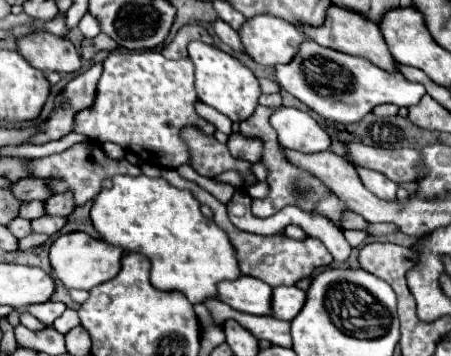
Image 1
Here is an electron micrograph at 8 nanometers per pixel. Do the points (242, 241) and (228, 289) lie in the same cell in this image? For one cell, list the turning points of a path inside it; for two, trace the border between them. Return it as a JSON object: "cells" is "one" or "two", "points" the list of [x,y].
{"cells":"two","points":[[242,275],[258,278],[259,280],[266,282],[267,284],[269,284],[269,286],[271,286],[271,288],[273,288]]}

